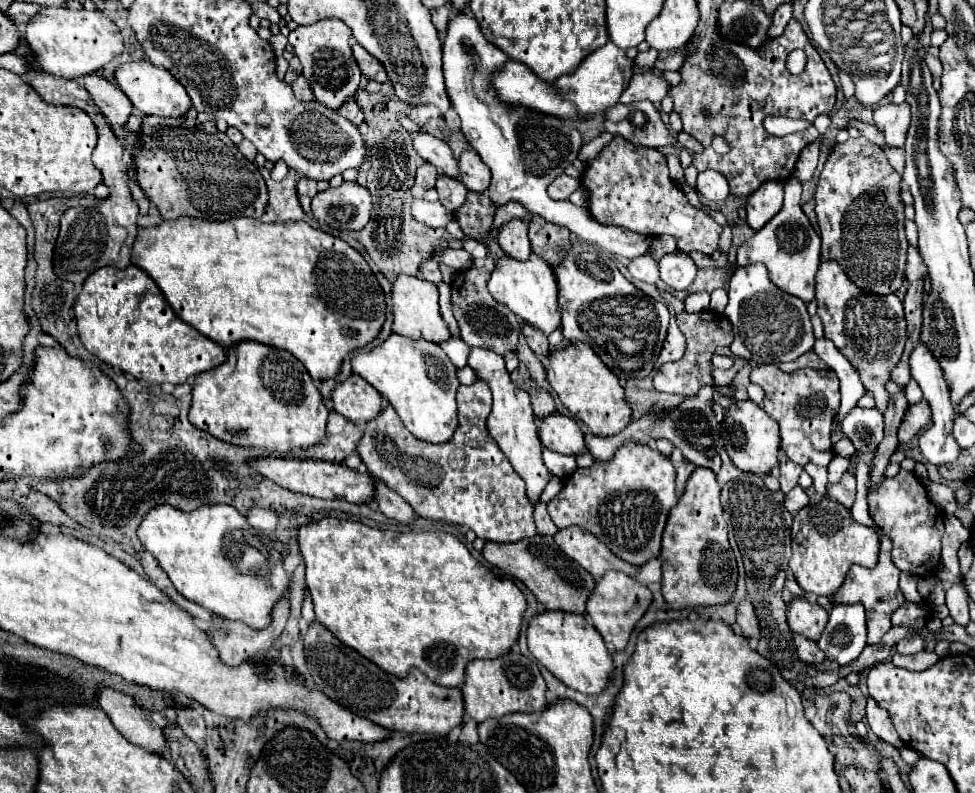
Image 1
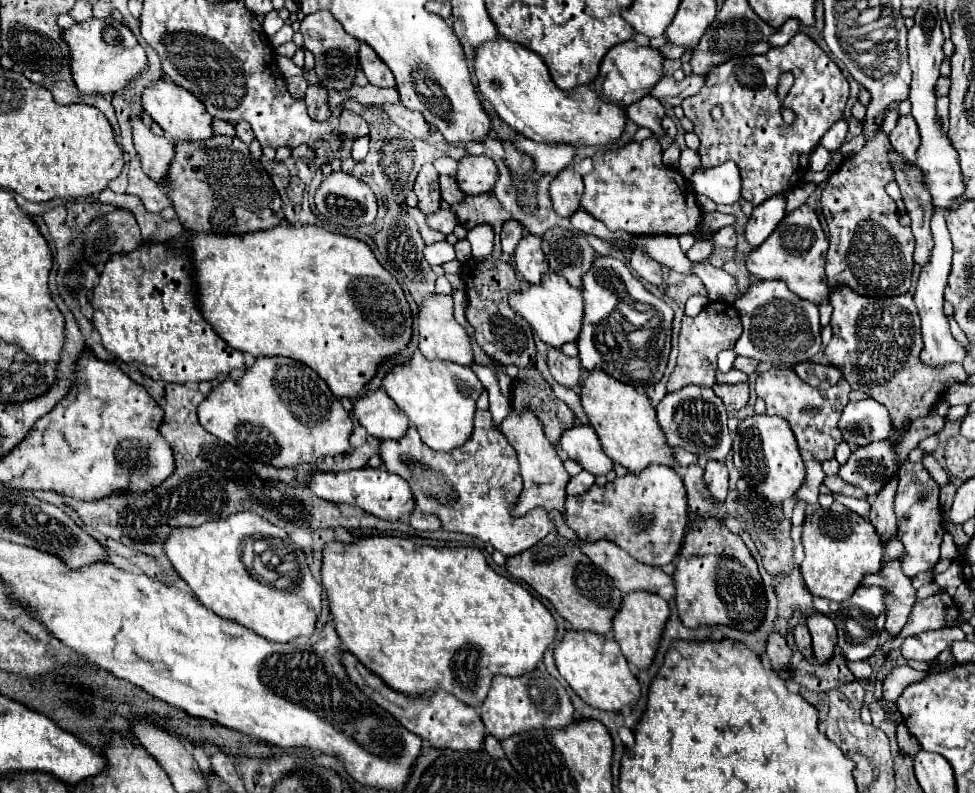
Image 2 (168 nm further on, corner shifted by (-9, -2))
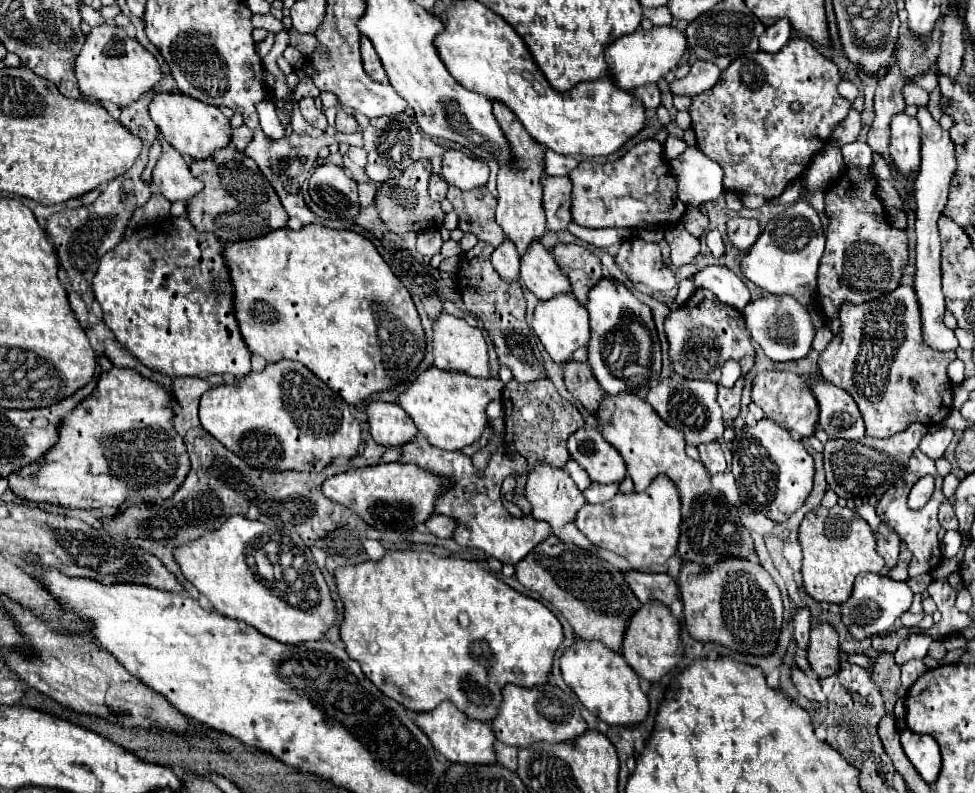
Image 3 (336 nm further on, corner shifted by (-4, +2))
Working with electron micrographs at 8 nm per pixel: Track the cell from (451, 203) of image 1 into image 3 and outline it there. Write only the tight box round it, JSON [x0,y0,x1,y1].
[428,174,448,202]

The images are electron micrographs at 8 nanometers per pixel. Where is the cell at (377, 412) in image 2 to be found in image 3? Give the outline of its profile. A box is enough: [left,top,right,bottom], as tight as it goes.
[368,402,416,446]

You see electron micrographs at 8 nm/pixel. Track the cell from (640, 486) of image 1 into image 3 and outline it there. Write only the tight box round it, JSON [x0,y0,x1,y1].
[576,476,681,566]

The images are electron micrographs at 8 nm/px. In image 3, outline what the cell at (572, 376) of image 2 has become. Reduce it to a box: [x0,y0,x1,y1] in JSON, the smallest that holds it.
[564,360,604,416]

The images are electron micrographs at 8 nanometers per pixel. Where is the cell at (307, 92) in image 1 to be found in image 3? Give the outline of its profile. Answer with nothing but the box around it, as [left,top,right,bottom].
[300,98,328,128]

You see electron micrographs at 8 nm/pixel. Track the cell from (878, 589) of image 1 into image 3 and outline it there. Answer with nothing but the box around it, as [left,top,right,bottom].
[888,550,912,580]

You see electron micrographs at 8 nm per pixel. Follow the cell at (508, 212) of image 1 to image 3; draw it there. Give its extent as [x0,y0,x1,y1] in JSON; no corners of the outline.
[492,240,520,280]

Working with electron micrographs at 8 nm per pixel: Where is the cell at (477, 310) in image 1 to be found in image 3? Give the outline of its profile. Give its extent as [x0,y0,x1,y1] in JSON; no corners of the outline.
[458,242,546,384]

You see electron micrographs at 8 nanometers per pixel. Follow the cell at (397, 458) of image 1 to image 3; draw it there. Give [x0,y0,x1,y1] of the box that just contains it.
[400,434,550,564]

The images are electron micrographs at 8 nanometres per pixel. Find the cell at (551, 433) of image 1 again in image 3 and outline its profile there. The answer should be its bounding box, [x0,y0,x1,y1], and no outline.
[568,428,626,484]

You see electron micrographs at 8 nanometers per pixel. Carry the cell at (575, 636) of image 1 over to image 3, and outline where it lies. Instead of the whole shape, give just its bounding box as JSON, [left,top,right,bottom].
[560,638,650,726]

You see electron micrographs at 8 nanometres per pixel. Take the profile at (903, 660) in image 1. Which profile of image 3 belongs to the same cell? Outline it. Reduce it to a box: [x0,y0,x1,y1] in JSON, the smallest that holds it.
[902,660,926,690]

